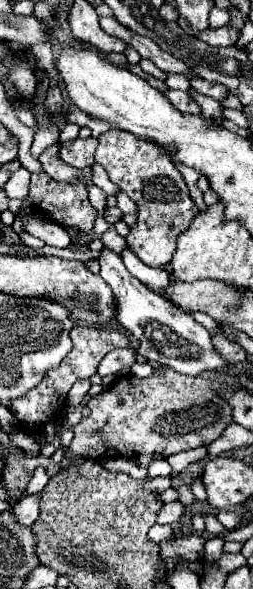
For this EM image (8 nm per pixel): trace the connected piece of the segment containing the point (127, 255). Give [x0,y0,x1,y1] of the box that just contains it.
[121,249,171,295]

